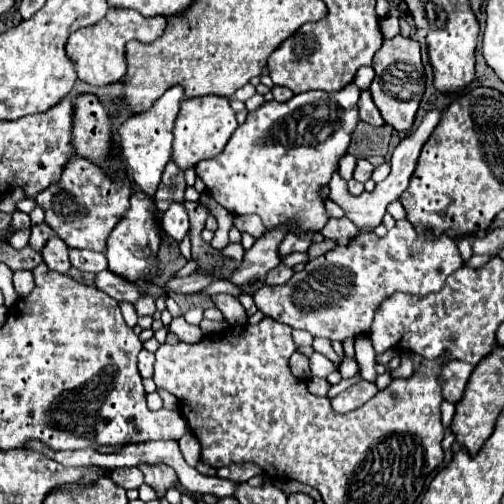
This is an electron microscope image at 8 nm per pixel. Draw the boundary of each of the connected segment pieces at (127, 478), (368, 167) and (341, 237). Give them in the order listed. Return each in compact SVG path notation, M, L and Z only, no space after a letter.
M121 467L109 473L109 477L123 489L139 489L143 485L143 473L139 467Z
M359 159L359 161L357 161L357 167L355 167L355 175L353 175L353 177L355 177L357 181L365 183L365 181L371 177L373 169L375 169L375 167L373 167L367 159Z
M347 217L329 219L327 225L321 229L321 235L325 239L335 239L339 243L347 243L355 233L357 233L357 227Z

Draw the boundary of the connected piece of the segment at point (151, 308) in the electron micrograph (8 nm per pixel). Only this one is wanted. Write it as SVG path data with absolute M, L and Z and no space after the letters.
M141 295L141 297L133 303L133 307L135 307L135 313L137 313L139 317L143 317L143 315L153 315L153 313L157 311L155 299L153 299L151 295Z

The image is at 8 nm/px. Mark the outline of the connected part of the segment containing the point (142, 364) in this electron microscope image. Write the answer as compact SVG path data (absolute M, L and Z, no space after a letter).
M143 349L139 353L139 373L143 379L149 379L153 375L153 363L155 363L155 355L149 353L147 349Z

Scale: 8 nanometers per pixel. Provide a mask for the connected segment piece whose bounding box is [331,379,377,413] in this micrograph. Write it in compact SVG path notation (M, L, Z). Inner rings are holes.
M361 379L359 383L351 385L343 393L339 393L335 399L331 399L331 407L337 413L349 413L349 411L355 411L355 409L363 407L375 393L377 393L375 383L369 383L369 381Z

